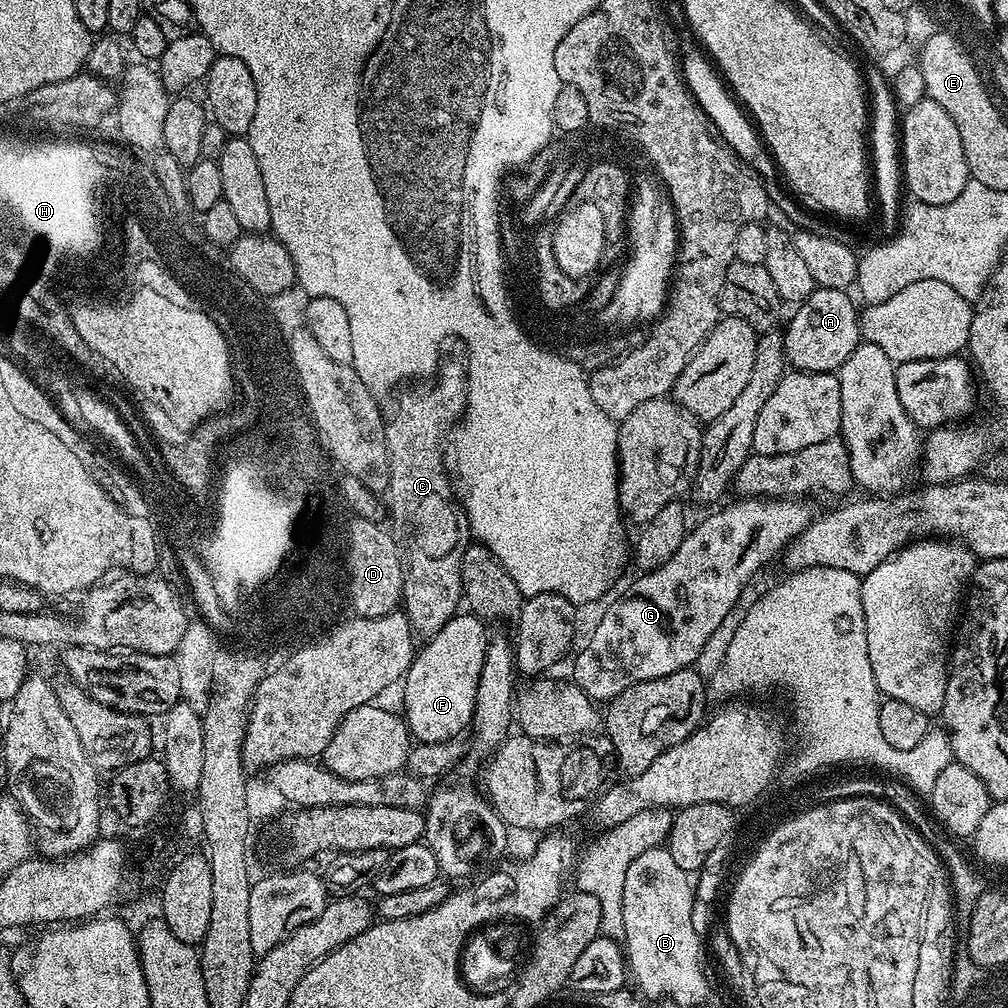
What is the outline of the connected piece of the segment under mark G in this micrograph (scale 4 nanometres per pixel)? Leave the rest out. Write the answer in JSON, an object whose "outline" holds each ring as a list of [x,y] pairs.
{"outline":[[[736,498],[736,501],[734,501],[733,504],[728,504],[728,505],[727,504],[728,503],[725,503],[723,506],[720,506],[720,507],[725,506],[725,508],[717,507],[715,510],[712,510],[712,511],[717,510],[717,512],[710,513],[709,516],[706,517],[705,520],[702,521],[701,524],[697,526],[697,528],[695,525],[695,527],[693,527],[691,530],[688,531],[688,533],[684,536],[684,541],[682,542],[682,546],[678,546],[678,550],[675,552],[673,556],[671,556],[670,562],[666,562],[662,566],[658,566],[657,568],[655,568],[653,572],[644,572],[643,574],[640,574],[640,577],[638,577],[637,580],[634,581],[633,584],[630,585],[629,588],[625,590],[624,596],[618,597],[617,600],[614,601],[613,604],[610,605],[609,608],[606,609],[605,612],[601,614],[600,621],[597,622],[596,629],[593,630],[592,637],[590,637],[588,640],[588,645],[586,645],[585,648],[582,649],[581,652],[577,654],[576,661],[574,661],[572,664],[572,676],[574,679],[576,679],[573,680],[575,687],[582,689],[585,692],[585,694],[587,694],[588,697],[591,698],[592,701],[594,702],[610,701],[613,698],[615,698],[618,694],[622,694],[622,690],[626,690],[626,686],[634,686],[638,682],[646,682],[650,678],[666,678],[666,674],[674,674],[674,670],[682,670],[683,668],[693,667],[693,665],[697,663],[695,660],[698,659],[699,656],[703,654],[704,647],[706,647],[707,644],[711,642],[712,635],[714,635],[715,632],[718,631],[719,628],[723,626],[724,619],[726,619],[727,616],[731,614],[732,607],[734,607],[735,604],[739,602],[740,595],[742,595],[744,592],[744,587],[746,587],[747,584],[750,583],[751,580],[754,579],[755,576],[759,574],[760,568],[766,567],[767,564],[770,563],[771,560],[775,558],[775,556],[777,559],[777,557],[779,557],[781,553],[783,553],[784,549],[787,548],[788,543],[791,542],[795,538],[795,536],[797,536],[798,534],[802,534],[802,530],[806,530],[807,528],[809,528],[812,525],[812,521],[814,519],[814,511],[812,512],[811,506],[808,505],[811,503],[809,503],[809,501],[804,498]]]}

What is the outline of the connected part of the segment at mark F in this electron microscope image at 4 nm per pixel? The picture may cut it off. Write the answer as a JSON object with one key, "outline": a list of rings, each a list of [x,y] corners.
{"outline":[[[471,614],[453,616],[428,644],[417,651],[412,665],[402,677],[404,684],[404,709],[402,715],[408,731],[419,743],[442,743],[455,740],[463,728],[472,723],[476,711],[478,682],[482,662],[488,649],[489,629],[485,621]]]}

